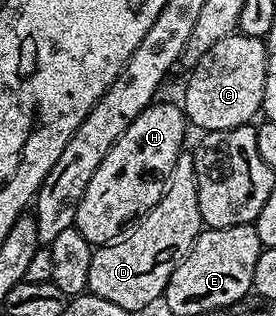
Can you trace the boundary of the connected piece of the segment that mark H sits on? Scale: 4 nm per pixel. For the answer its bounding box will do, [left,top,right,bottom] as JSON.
[75,103,187,247]

